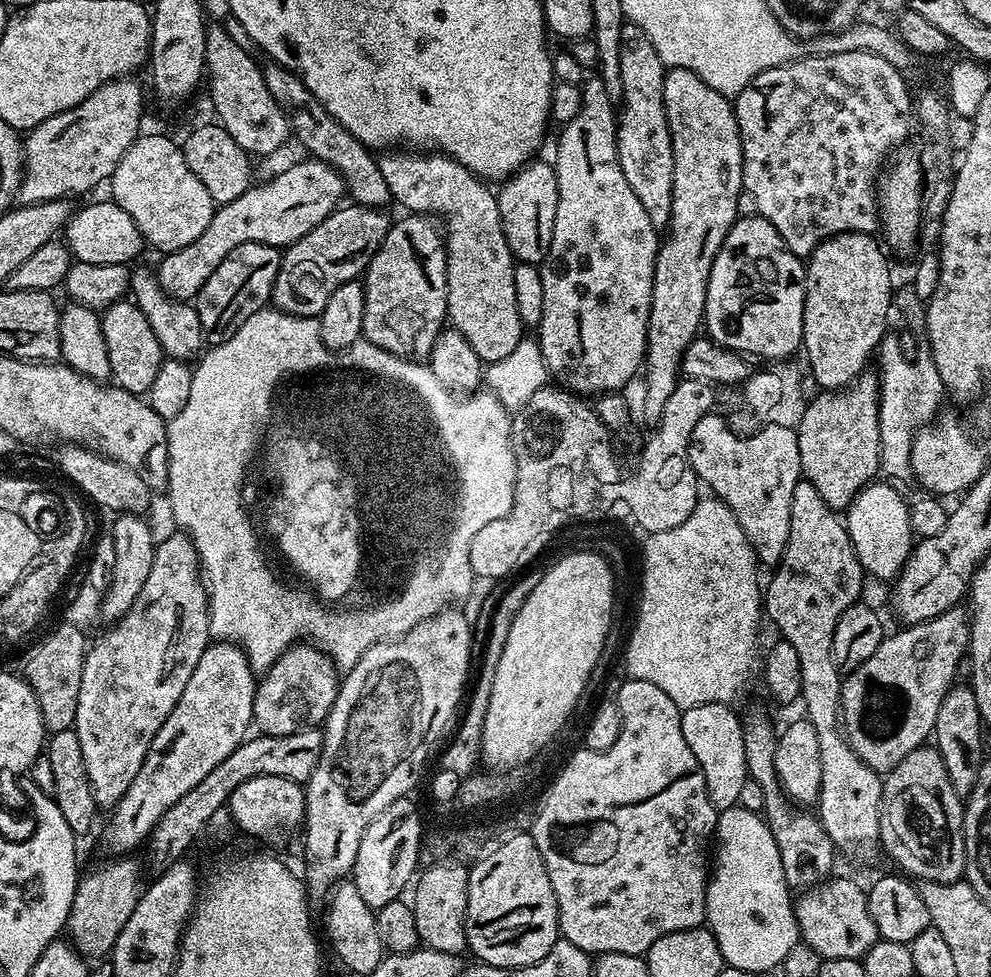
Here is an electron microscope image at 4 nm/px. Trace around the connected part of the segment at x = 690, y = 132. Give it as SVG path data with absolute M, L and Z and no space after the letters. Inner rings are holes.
M669 68L665 71L664 101L666 102L666 118L668 119L668 125L670 126L672 149L674 150L674 206L672 207L670 222L666 229L666 235L668 235L668 237L663 237L661 246L656 252L652 301L648 307L648 349L644 352L642 380L644 376L644 416L646 419L652 420L651 422L659 421L662 410L666 406L666 402L670 402L670 394L674 394L674 390L678 383L678 377L681 375L680 360L684 356L684 350L690 346L690 342L695 340L698 333L701 331L704 323L704 307L706 306L706 290L708 289L710 270L714 266L714 258L718 254L718 250L722 250L722 242L726 242L726 234L730 234L730 230L737 222L738 194L744 191L744 179L742 178L744 155L742 154L742 142L740 141L740 131L738 130L736 110L733 101L727 96L718 94L718 90L706 86L706 82L702 82L702 78L698 78L698 74L694 74L690 70L682 70L681 68Z

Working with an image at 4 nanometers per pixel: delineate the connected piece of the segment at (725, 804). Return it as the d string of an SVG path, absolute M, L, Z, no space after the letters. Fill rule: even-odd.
M703 704L685 708L680 714L682 738L686 738L686 746L690 746L690 750L694 750L694 758L698 758L710 802L717 810L737 807L742 786L750 778L746 766L744 725L741 717L735 716L732 710L727 704Z

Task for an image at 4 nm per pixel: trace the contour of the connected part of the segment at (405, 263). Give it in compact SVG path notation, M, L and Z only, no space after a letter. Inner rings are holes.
M408 214L391 225L364 271L363 339L395 356L426 358L448 320L444 238L435 219Z

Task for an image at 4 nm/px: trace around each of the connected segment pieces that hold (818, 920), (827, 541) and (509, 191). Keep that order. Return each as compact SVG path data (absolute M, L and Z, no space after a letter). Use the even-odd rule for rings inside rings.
M837 878L829 879L827 882L815 887L810 888L799 893L798 899L795 901L796 906L796 921L800 927L801 941L806 945L809 944L814 951L817 952L817 957L829 960L830 958L850 958L851 960L860 960L870 950L870 946L874 946L878 939L877 930L874 922L874 918L871 917L870 910L868 909L868 897L865 889L859 888L852 880L836 880Z
M801 478L794 486L794 498L790 498L790 538L786 538L786 550L779 564L775 565L772 581L767 581L762 592L762 608L772 619L779 635L798 653L798 662L802 666L802 690L800 700L804 704L803 715L818 730L818 752L822 754L822 786L818 801L820 825L831 838L833 845L848 856L866 856L880 844L880 807L884 781L881 773L876 772L848 745L848 737L842 727L840 710L840 686L842 673L834 666L834 626L838 618L851 604L861 599L860 591L864 588L866 573L860 565L858 554L850 542L848 525L837 509L827 504L818 494L818 490L808 480Z
M541 158L533 159L513 172L499 185L496 201L502 218L502 234L510 246L513 257L522 264L544 263L554 238L554 214L558 214L558 182L556 169Z

